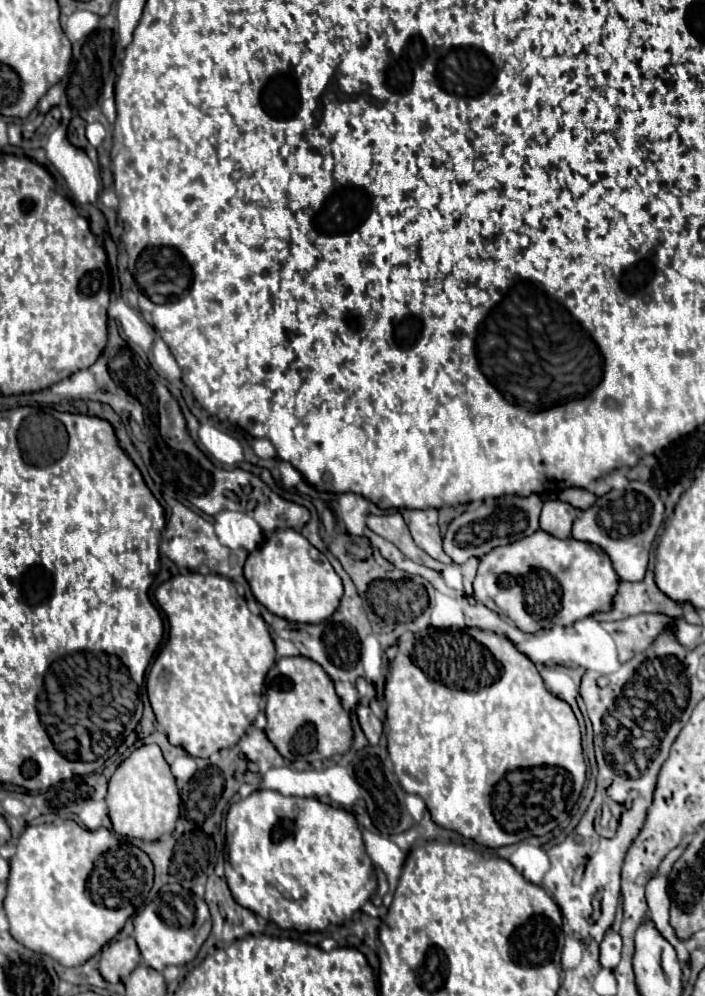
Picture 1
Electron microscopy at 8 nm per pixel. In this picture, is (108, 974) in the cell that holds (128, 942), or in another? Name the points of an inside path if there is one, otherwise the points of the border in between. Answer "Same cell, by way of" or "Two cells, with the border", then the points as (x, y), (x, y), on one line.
Same cell, by way of (119, 958)

